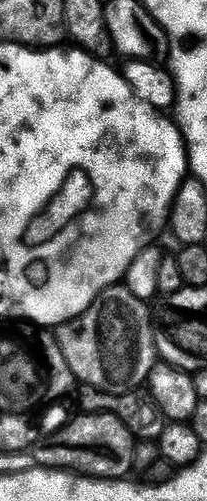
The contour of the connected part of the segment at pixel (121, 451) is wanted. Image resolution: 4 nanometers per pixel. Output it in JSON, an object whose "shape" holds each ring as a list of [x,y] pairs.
{"shape":[[[110,413],[77,415],[70,425],[55,430],[44,441],[45,438],[31,449],[31,454],[40,468],[76,473],[83,477],[96,477],[99,481],[120,481],[134,472],[133,432]]]}

